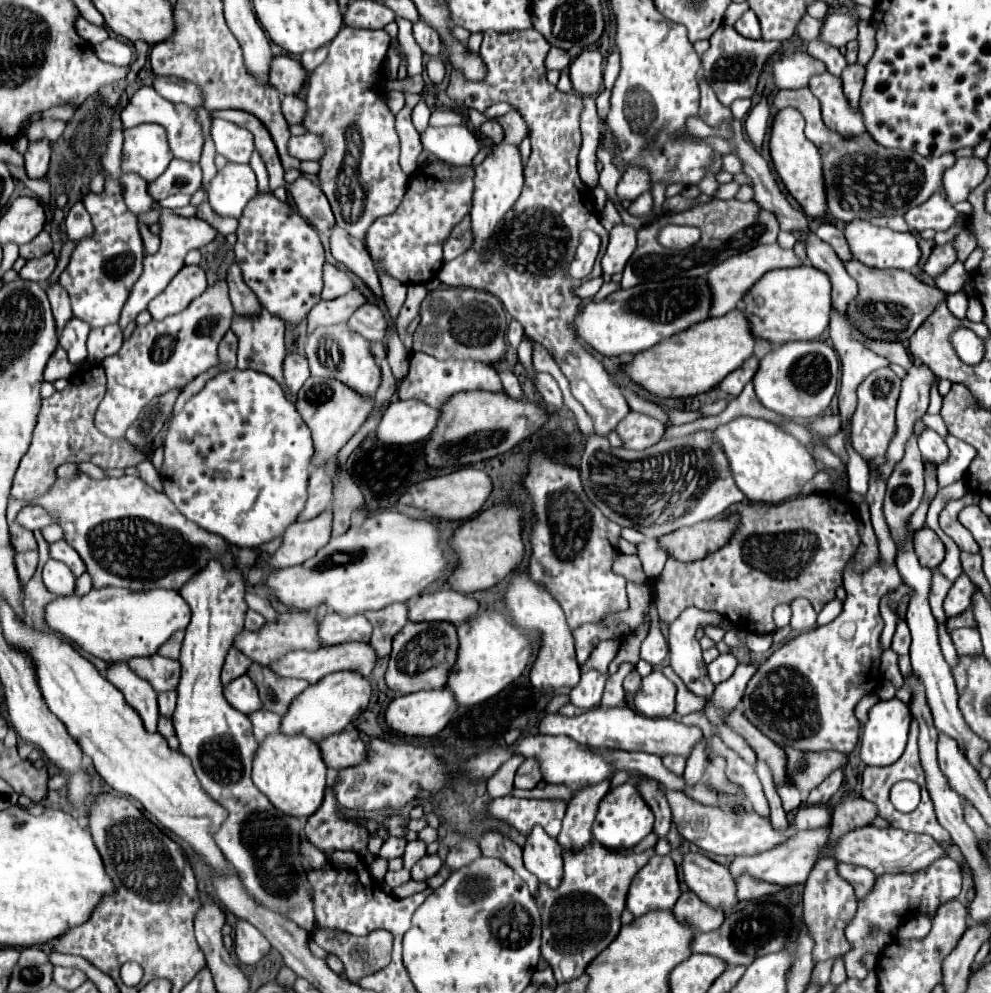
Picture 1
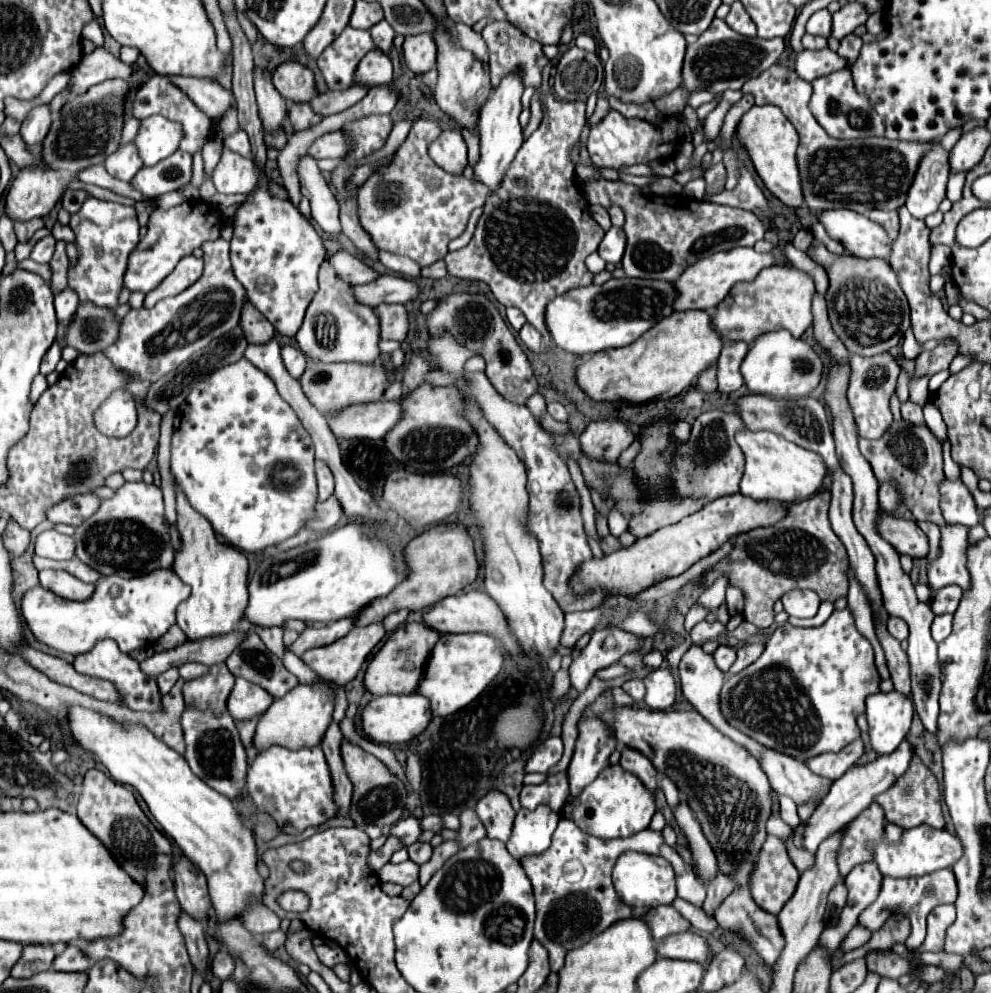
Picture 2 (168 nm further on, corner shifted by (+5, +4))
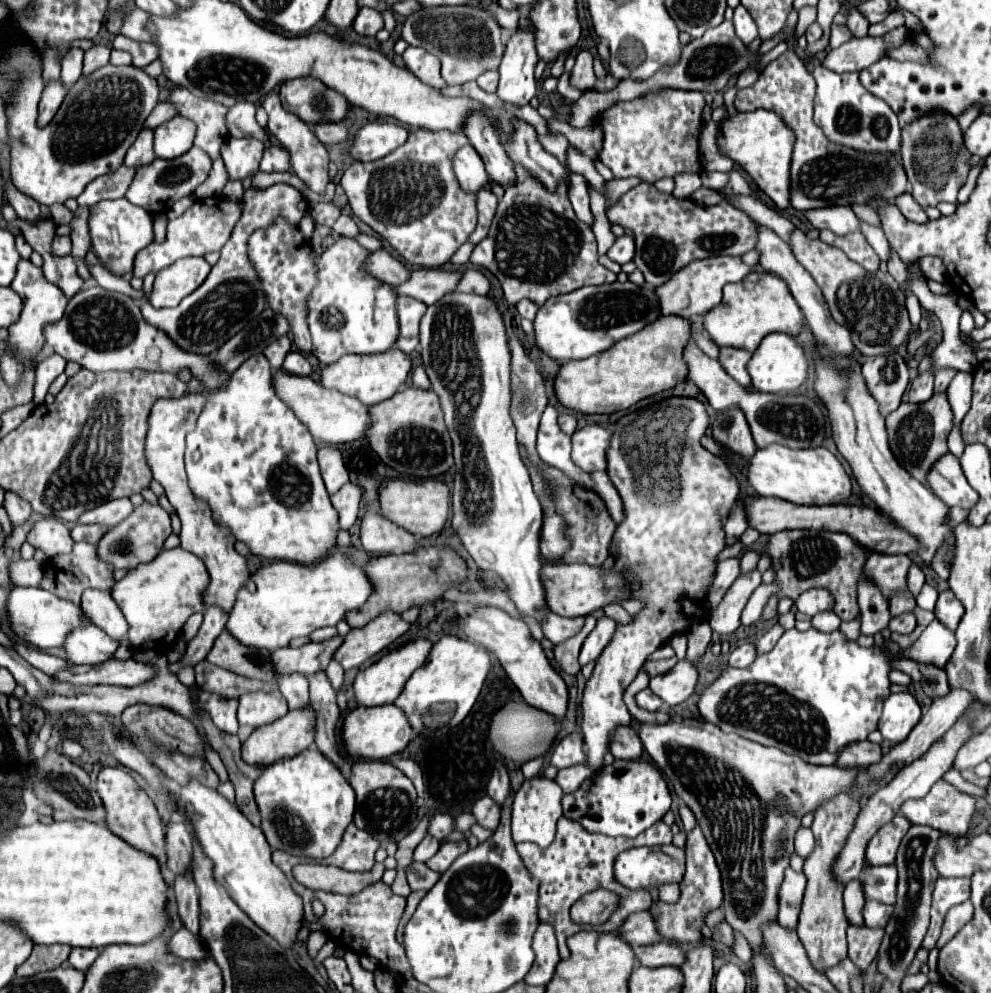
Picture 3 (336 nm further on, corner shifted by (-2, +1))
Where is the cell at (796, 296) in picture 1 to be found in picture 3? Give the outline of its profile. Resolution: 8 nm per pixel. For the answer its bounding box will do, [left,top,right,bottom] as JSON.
[704,271,804,351]

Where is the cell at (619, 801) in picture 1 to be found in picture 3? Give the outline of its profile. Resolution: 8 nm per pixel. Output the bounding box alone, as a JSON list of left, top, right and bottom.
[562,759,670,837]

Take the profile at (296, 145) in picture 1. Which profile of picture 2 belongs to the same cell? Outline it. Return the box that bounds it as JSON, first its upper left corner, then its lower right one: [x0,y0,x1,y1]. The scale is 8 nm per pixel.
[307,130,349,158]

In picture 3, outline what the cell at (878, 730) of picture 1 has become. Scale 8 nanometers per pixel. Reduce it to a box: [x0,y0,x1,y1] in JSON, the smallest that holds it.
[878,693,920,743]

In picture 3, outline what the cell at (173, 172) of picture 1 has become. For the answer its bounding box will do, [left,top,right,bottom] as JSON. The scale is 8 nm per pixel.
[126,147,212,213]

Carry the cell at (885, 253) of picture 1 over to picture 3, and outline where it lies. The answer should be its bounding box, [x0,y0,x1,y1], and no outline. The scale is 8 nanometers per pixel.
[806,207,860,235]

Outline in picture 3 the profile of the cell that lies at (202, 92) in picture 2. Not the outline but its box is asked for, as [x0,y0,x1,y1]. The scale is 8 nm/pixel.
[226,101,268,141]

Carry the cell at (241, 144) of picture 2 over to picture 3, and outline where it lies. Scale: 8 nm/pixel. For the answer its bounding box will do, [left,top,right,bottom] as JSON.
[260,147,290,173]

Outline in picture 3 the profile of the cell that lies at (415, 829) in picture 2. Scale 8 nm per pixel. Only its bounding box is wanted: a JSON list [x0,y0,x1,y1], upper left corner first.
[428,813,452,841]

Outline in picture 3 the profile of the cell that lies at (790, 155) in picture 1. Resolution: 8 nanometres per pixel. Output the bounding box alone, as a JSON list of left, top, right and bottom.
[718,109,796,209]

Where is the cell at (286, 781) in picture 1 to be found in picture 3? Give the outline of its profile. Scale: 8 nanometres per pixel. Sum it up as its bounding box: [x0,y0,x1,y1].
[254,749,356,861]

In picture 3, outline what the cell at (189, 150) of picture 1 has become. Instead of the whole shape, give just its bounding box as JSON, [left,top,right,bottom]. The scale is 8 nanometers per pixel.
[166,85,228,159]

